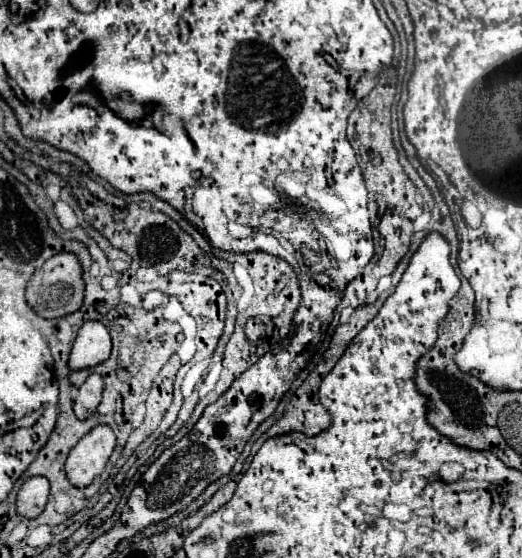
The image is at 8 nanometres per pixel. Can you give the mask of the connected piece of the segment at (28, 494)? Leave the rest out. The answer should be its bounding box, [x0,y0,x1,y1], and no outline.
[16,476,50,520]

